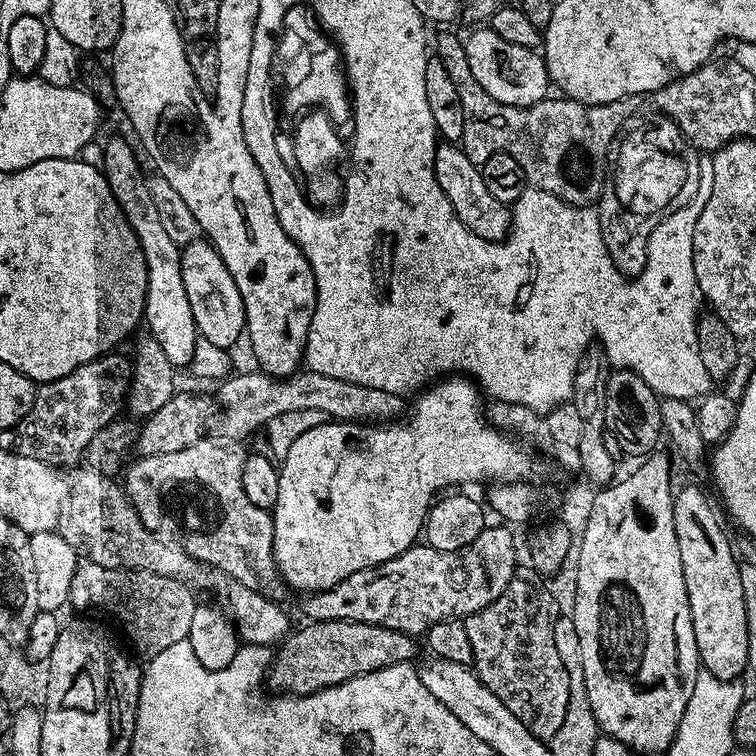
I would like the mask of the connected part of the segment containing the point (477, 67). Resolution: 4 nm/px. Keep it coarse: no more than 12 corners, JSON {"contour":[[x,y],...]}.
{"contour":[[490,26],[464,40],[490,98],[525,108],[549,95],[539,51]]}

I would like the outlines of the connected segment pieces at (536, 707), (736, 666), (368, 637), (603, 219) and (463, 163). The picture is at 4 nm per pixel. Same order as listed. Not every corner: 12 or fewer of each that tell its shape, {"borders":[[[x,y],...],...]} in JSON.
{"borders":[[[535,573],[465,617],[479,680],[548,744],[570,678]],[[708,496],[672,497],[703,671],[748,665],[741,561]],[[313,620],[275,649],[273,693],[309,696],[415,657],[417,637]],[[682,142],[686,178],[664,206],[636,212],[599,201],[606,250],[623,276],[641,275],[652,233],[694,198],[700,156]],[[463,147],[436,150],[436,177],[478,238],[503,242],[514,212],[498,202]]]}

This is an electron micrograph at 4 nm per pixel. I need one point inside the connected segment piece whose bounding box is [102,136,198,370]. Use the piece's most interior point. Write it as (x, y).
(167, 312)

